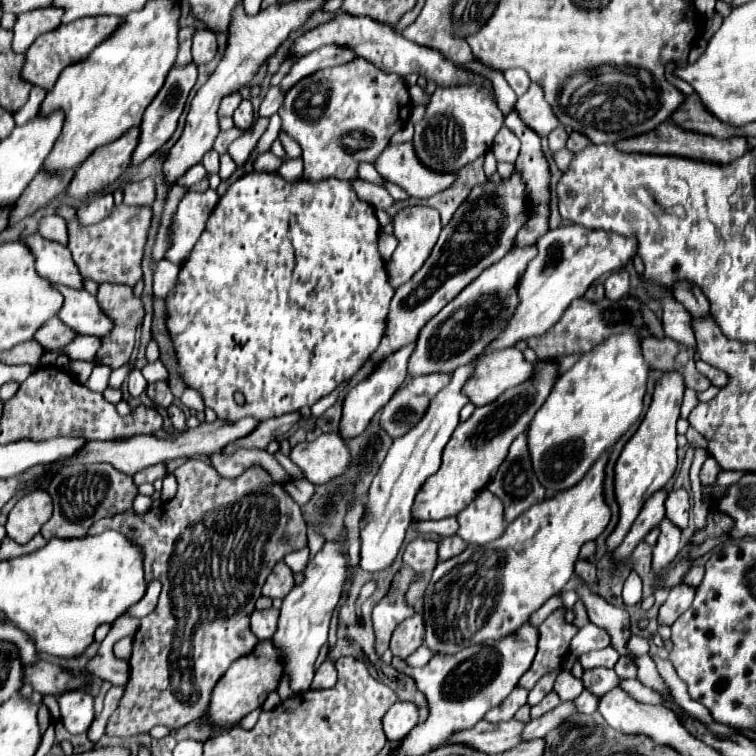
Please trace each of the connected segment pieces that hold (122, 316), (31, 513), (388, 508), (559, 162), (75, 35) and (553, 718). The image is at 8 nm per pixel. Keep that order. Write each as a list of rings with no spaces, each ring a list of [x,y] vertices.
[[[108,282],[100,284],[96,298],[98,298],[98,304],[100,304],[102,312],[114,322],[114,328],[112,328],[106,336],[100,338],[102,346],[98,348],[98,352],[96,352],[96,356],[94,356],[94,362],[96,362],[96,364],[104,364],[104,366],[116,370],[116,368],[124,366],[124,364],[128,362],[130,354],[132,354],[134,338],[136,338],[136,328],[138,328],[138,324],[140,324],[142,318],[144,318],[144,308],[142,308],[140,298],[136,298],[136,296],[132,294],[132,288],[122,286],[122,284],[108,284]]]
[[[44,488],[22,496],[8,514],[6,534],[18,544],[30,542],[52,516],[52,498]]]
[[[472,364],[460,366],[452,374],[452,382],[432,400],[424,420],[420,420],[418,428],[412,428],[406,436],[396,440],[380,466],[380,472],[374,476],[374,482],[368,492],[368,500],[364,504],[364,518],[360,522],[360,538],[362,538],[362,552],[360,552],[360,568],[366,572],[378,572],[388,568],[406,536],[406,530],[412,522],[412,504],[422,488],[422,484],[440,468],[440,456],[450,440],[454,428],[458,426],[460,410],[468,404],[468,398],[460,394],[464,380],[468,380],[468,372],[472,372]]]
[[[564,148],[564,150],[554,152],[554,154],[552,154],[552,158],[554,158],[554,162],[556,162],[556,166],[558,166],[560,170],[566,170],[566,168],[568,168],[568,164],[572,162],[572,152]]]
[[[92,16],[92,18],[74,20],[72,24],[62,24],[56,30],[38,36],[32,42],[32,46],[26,50],[26,60],[24,60],[24,68],[20,70],[20,76],[34,86],[50,90],[56,78],[60,76],[62,68],[90,54],[100,42],[104,42],[118,28],[118,24],[120,24],[118,16]]]
[[[562,702],[558,704],[558,708],[554,708],[552,712],[548,712],[546,716],[540,716],[536,720],[530,720],[526,726],[524,726],[524,732],[520,736],[522,742],[528,742],[528,740],[534,740],[534,738],[542,738],[546,736],[550,730],[554,730],[556,726],[560,726],[566,716],[570,716],[574,712],[574,704],[572,702]]]

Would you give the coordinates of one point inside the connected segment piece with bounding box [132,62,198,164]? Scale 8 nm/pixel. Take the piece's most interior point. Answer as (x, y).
(160, 119)

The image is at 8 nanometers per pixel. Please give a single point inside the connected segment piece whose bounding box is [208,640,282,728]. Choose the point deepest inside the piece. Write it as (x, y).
(246, 685)

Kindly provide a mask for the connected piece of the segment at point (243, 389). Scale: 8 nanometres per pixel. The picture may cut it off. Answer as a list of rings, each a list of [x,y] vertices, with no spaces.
[[[248,172],[242,174],[226,190],[226,194],[220,198],[218,206],[210,214],[196,248],[180,268],[172,294],[166,298],[166,326],[174,342],[178,374],[188,388],[194,388],[202,394],[204,406],[212,408],[218,420],[236,422],[246,416],[252,416],[256,420],[268,420],[300,410],[304,406],[314,406],[322,396],[330,394],[340,382],[352,378],[362,368],[362,364],[370,358],[370,354],[384,338],[388,308],[394,296],[394,290],[388,284],[386,264],[378,252],[378,228],[380,226],[372,204],[360,200],[346,180],[328,178],[320,182],[286,182],[280,174]]]

